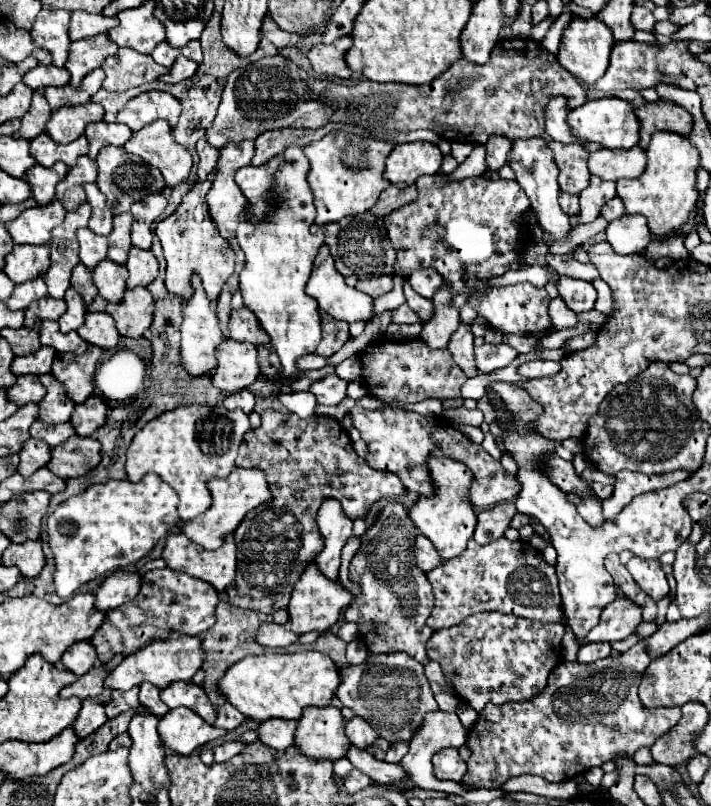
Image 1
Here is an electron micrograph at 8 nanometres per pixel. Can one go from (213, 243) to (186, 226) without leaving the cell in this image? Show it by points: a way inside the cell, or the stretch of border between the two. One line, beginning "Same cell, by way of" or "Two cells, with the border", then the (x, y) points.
Same cell, by way of (197, 234)

